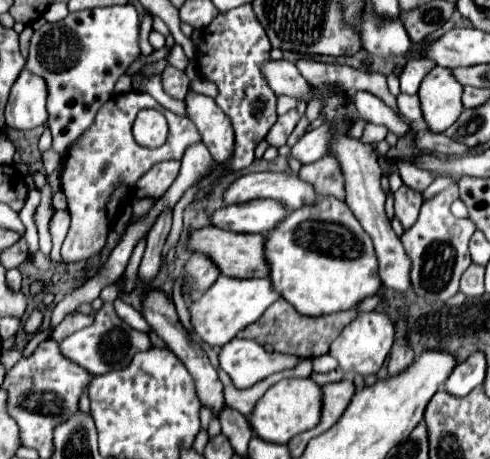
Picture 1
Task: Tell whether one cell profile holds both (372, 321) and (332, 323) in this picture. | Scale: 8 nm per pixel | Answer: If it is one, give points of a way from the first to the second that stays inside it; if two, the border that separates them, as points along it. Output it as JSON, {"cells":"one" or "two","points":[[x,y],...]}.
{"cells":"two","points":[[329,353],[335,338],[349,324],[353,323],[358,313]]}

